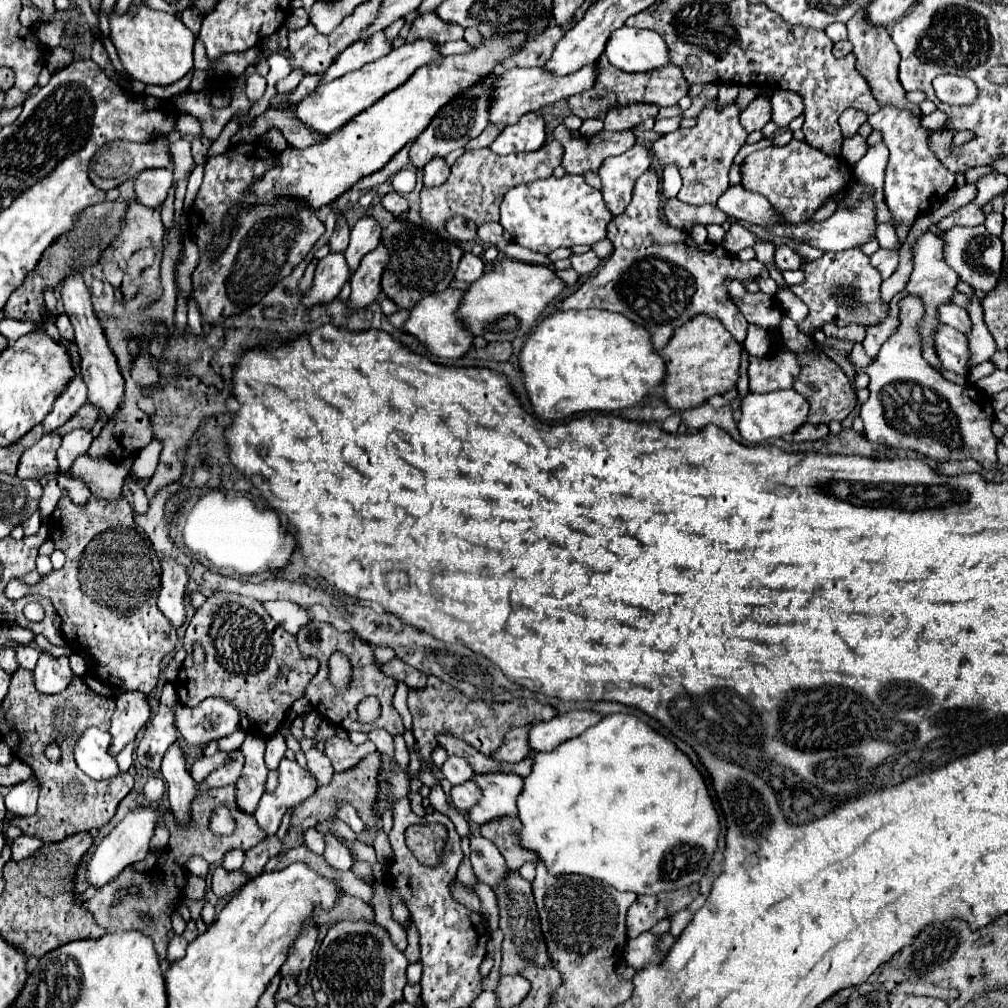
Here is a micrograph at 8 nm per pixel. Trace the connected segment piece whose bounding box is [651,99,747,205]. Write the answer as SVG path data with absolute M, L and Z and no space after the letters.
M717 99L711 101L701 115L697 117L697 125L693 129L677 129L669 135L659 137L651 143L651 153L655 157L655 167L665 169L667 165L677 165L683 187L677 195L679 201L689 205L715 205L721 193L729 187L729 167L741 145L745 143L747 133L739 125L739 109L735 103L717 111Z

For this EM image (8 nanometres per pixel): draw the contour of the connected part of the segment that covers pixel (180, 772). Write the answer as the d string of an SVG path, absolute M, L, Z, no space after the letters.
M173 743L165 757L163 757L163 765L161 765L161 773L163 773L163 779L167 781L169 787L169 803L171 803L171 809L177 817L177 821L187 827L189 821L191 821L191 815L189 815L189 803L193 799L193 793L197 791L195 789L195 783L185 767L185 755L179 747L179 743Z

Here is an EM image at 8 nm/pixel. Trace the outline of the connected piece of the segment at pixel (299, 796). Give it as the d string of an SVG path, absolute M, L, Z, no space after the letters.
M283 757L277 771L279 771L277 789L273 793L265 793L255 811L255 819L267 835L277 833L279 823L287 809L301 805L317 789L317 781L297 761Z

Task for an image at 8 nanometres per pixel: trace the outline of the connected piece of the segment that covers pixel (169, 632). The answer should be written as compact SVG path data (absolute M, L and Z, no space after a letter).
M67 495L57 503L57 509L47 521L49 537L55 549L61 549L67 557L63 569L51 571L37 585L27 585L21 579L13 579L5 587L5 597L17 601L25 595L39 593L53 601L53 607L61 615L61 633L73 653L85 659L87 671L113 687L125 687L127 691L143 691L145 695L155 689L161 675L161 661L177 645L177 633L171 621L157 609L157 585L159 585L159 561L151 549L149 539L133 519L133 509L125 501L97 501L89 499L87 505L73 505Z

